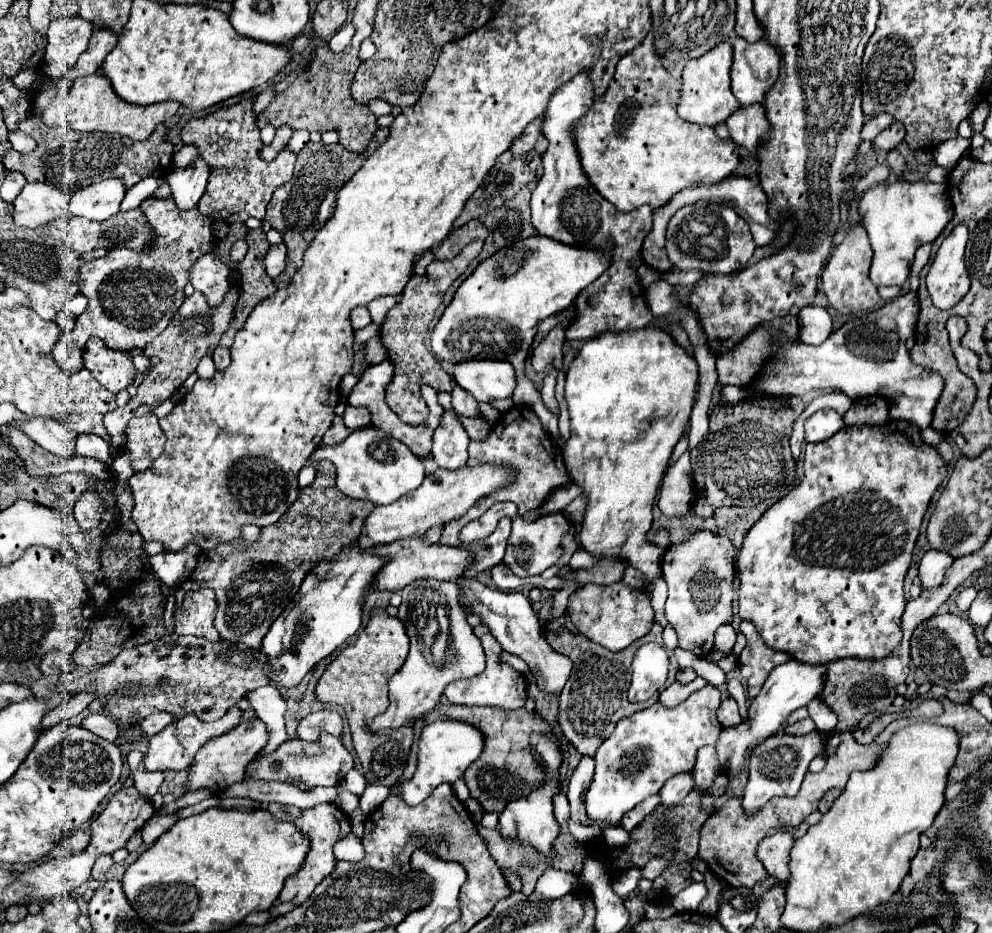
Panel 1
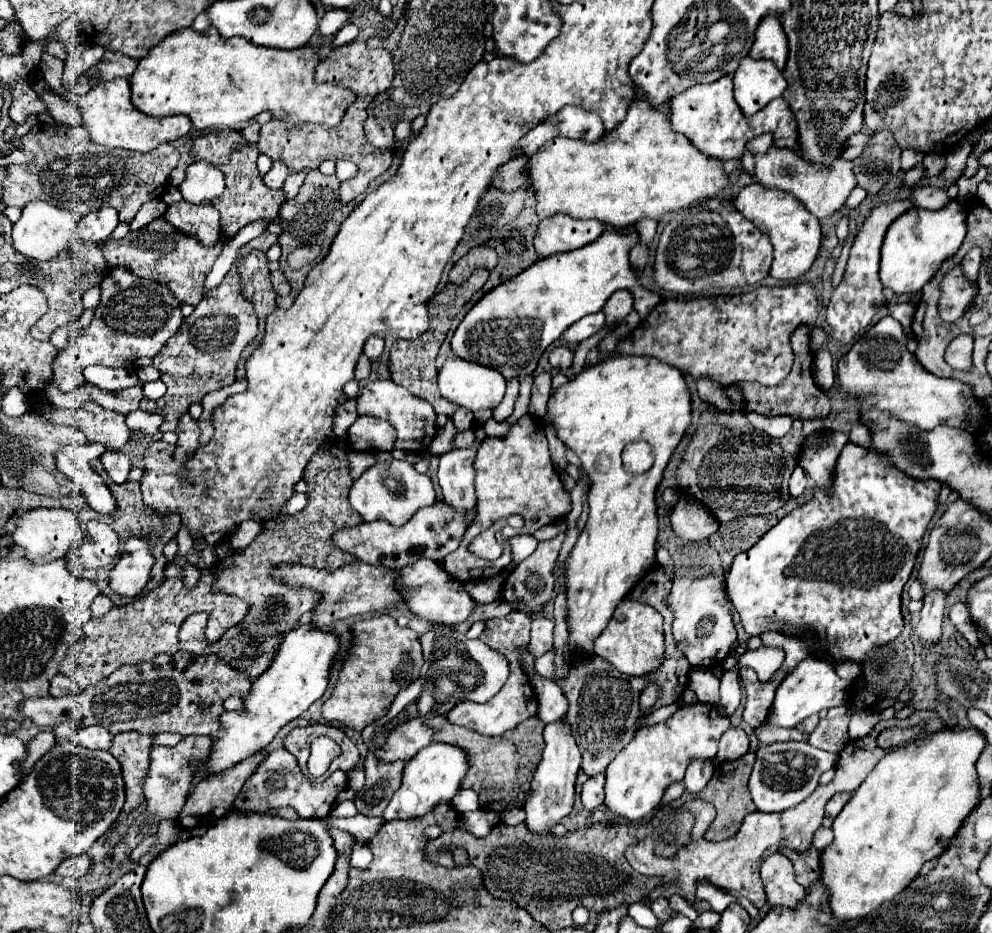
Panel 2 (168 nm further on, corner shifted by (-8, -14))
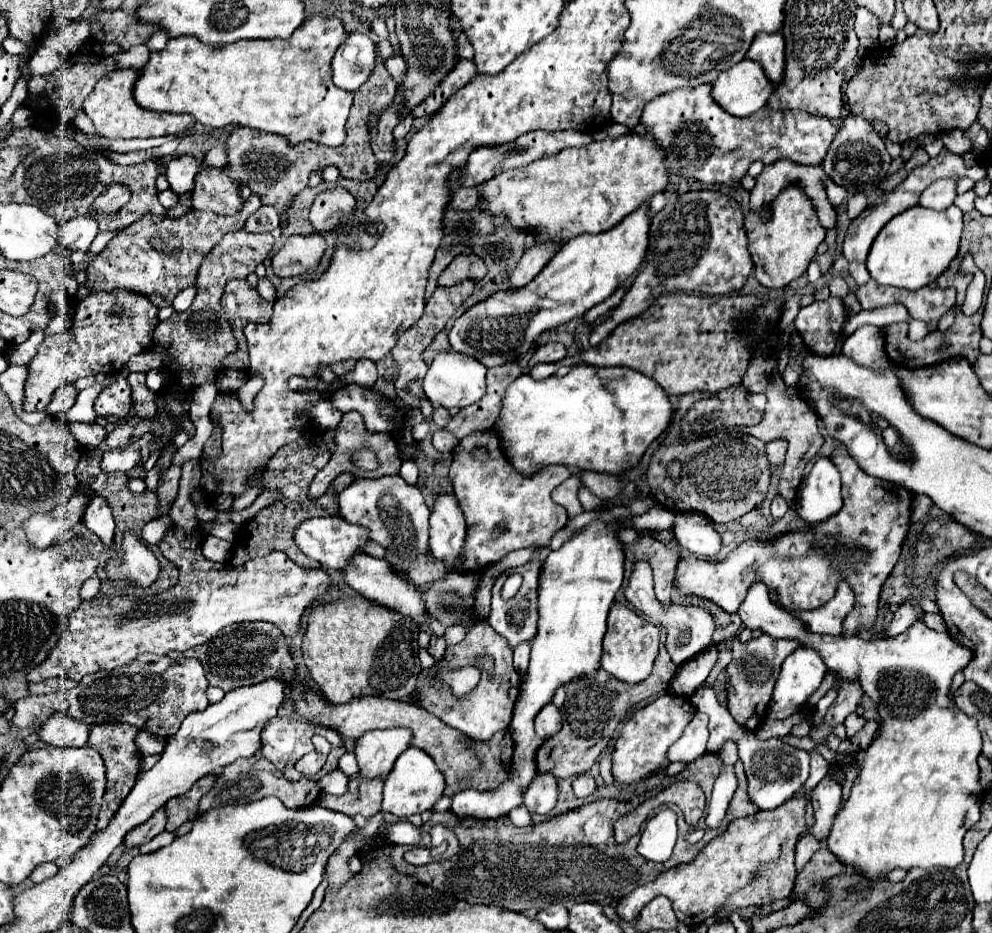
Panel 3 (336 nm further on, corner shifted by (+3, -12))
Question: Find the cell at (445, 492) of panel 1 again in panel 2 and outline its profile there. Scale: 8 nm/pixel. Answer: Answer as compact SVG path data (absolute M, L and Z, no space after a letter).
M437 501L431 507L419 509L403 527L395 527L387 521L373 521L373 523L359 523L351 529L341 529L333 541L339 549L353 553L357 559L371 563L371 565L385 565L385 567L405 567L419 557L427 557L433 561L443 559L451 551L455 551L469 527L473 511L457 511L445 501Z

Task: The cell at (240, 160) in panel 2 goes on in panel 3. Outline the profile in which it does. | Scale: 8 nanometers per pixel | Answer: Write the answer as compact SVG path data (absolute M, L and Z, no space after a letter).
M202 169L196 175L196 187L192 195L194 209L210 209L218 215L234 215L242 209L242 199L238 185L228 181L224 169Z

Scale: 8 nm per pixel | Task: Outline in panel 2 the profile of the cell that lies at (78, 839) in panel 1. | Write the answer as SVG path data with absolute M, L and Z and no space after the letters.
M83 853L83 855L77 855L77 857L65 859L57 867L57 873L61 877L67 877L67 879L79 879L79 877L83 877L89 871L89 867L91 867L91 859L89 859L87 853Z

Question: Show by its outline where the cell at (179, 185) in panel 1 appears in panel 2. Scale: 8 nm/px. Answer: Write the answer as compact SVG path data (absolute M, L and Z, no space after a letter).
M195 161L187 167L187 177L179 191L183 199L193 205L213 201L225 191L225 175L207 161Z

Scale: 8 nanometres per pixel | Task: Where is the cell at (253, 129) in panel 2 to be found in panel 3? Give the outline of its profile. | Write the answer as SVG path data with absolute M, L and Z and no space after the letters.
M218 141L202 159L202 165L208 169L222 169L226 161L226 153L224 153L224 141Z

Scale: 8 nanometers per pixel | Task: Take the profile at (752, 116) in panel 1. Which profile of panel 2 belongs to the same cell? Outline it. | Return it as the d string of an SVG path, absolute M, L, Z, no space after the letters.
M771 145L767 153L753 153L753 159L755 159L755 179L759 183L795 195L817 219L823 219L841 209L851 191L857 187L853 161L849 159L839 159L835 167L815 167L803 161L795 149L785 149L777 145Z

